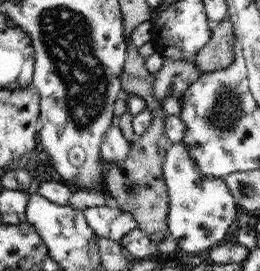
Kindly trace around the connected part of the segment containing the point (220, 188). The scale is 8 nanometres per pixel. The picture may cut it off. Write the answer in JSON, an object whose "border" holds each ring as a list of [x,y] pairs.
{"border":[[[182,142],[168,145],[162,172],[168,200],[166,224],[176,247],[186,253],[196,253],[224,242],[224,236],[235,226],[240,212],[222,178],[200,174]]]}

